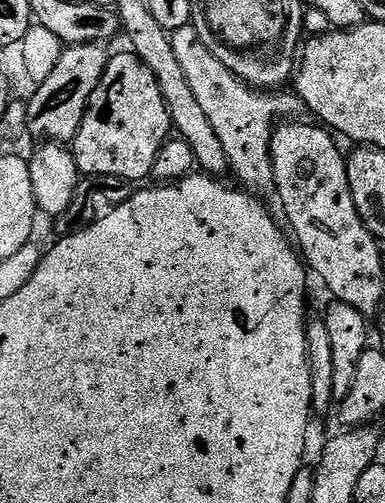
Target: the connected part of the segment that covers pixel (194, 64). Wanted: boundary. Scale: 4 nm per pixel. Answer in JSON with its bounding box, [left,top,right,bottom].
[171,25,306,197]

